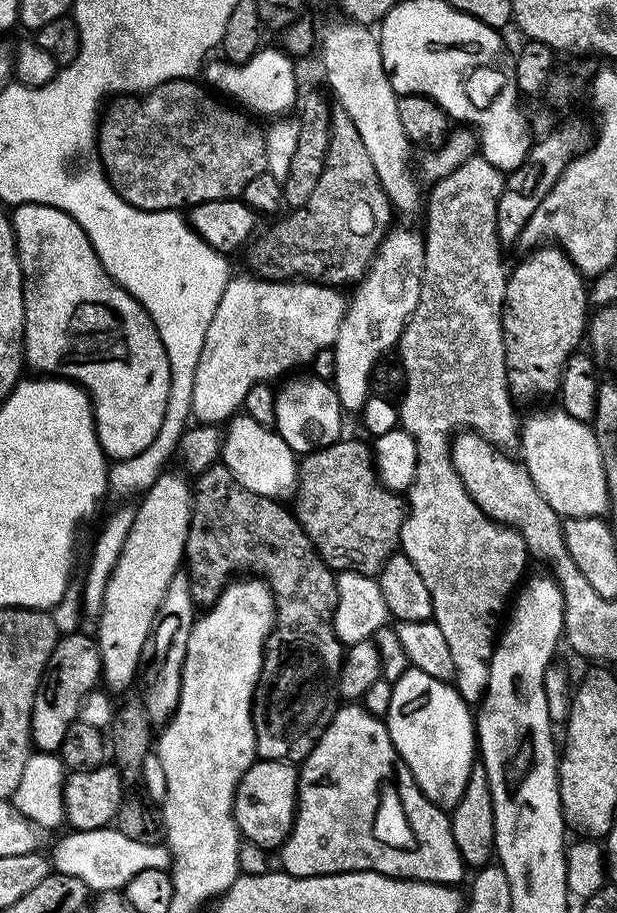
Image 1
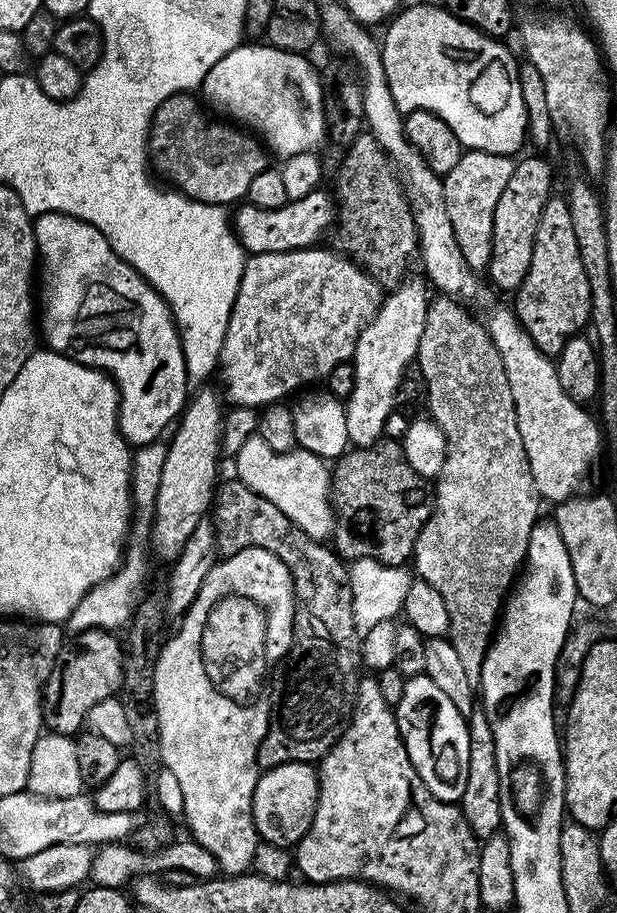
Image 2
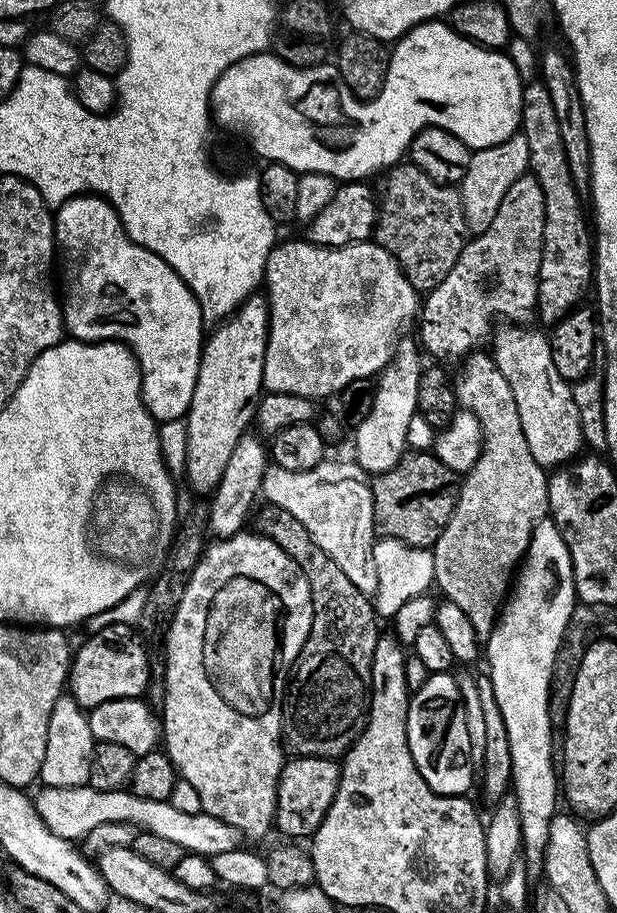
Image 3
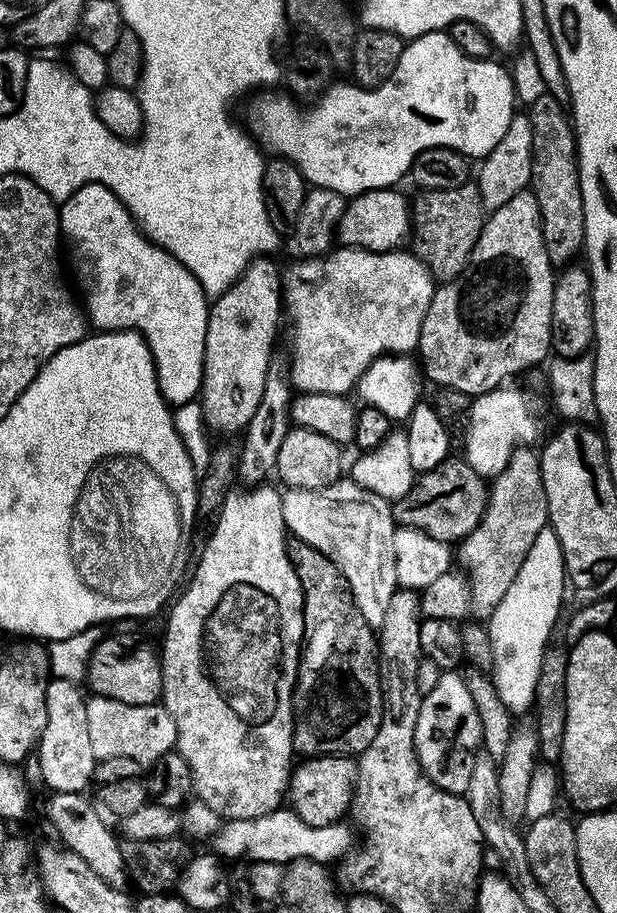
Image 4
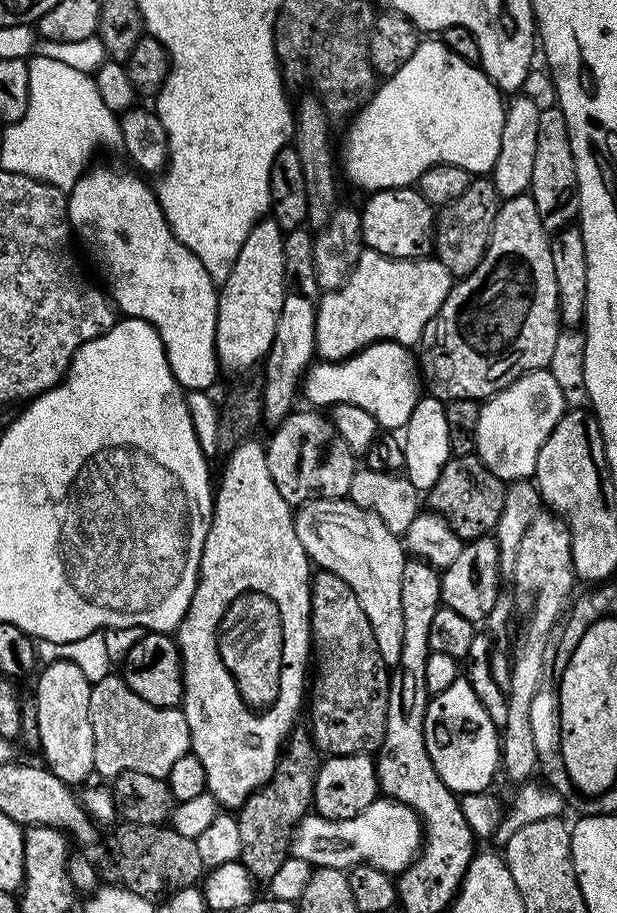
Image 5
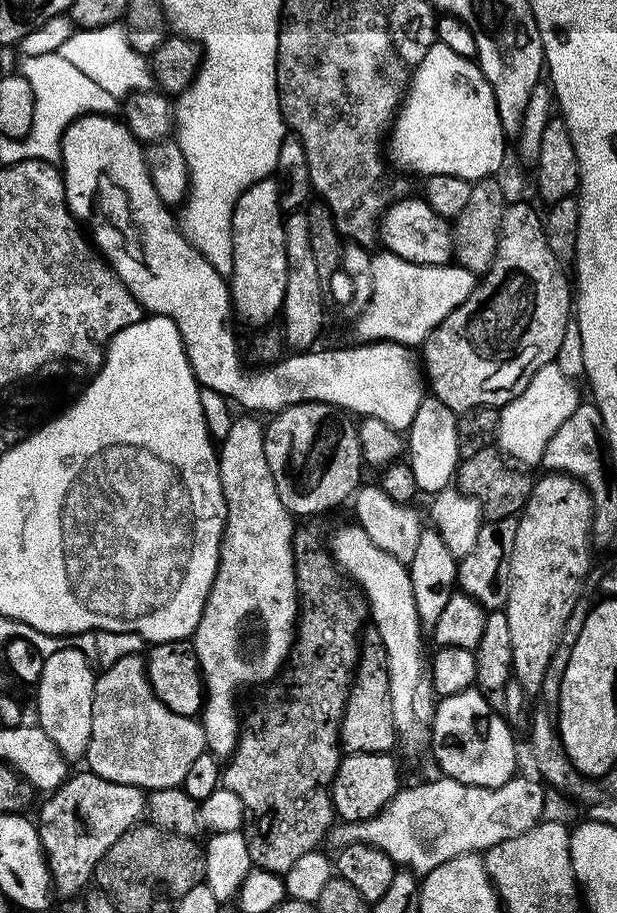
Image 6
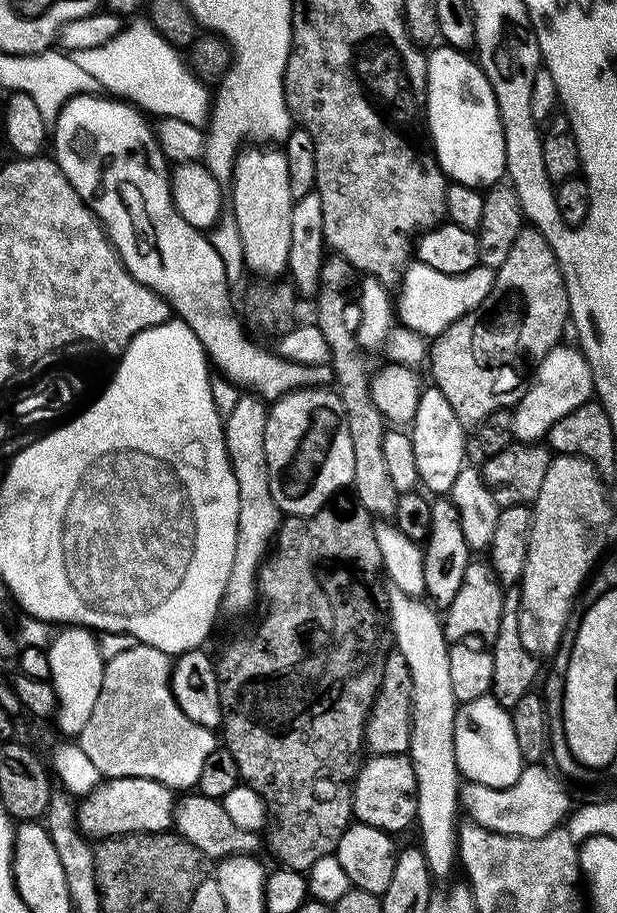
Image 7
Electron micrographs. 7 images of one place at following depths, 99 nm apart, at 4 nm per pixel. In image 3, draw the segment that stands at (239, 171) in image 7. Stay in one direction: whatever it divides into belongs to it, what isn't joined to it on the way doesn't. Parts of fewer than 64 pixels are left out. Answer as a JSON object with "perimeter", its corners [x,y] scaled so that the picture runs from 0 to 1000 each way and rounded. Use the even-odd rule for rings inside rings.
{"perimeter":[[[408,322],[376,343],[374,347],[352,354],[332,371],[324,387],[321,401],[321,418],[314,423],[314,436],[308,436],[305,453],[298,460],[301,467],[301,502],[297,520],[305,521],[305,530],[318,539],[342,541],[350,538],[360,524],[360,515],[366,515],[366,506],[373,506],[373,497],[379,497],[379,488],[404,472],[415,455],[417,441],[425,434],[428,418],[428,388],[434,378],[434,331],[426,323]]]}

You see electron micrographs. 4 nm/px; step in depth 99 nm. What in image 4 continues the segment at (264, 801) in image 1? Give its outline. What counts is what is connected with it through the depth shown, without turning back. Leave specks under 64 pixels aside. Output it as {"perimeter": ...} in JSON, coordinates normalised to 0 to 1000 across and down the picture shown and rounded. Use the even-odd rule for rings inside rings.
{"perimeter":[[[509,828],[488,831],[475,840],[464,872],[473,888],[483,892],[483,896],[489,896],[489,900],[496,900],[496,905],[548,903],[566,893],[571,871],[577,864],[577,838],[579,834],[567,828]]]}

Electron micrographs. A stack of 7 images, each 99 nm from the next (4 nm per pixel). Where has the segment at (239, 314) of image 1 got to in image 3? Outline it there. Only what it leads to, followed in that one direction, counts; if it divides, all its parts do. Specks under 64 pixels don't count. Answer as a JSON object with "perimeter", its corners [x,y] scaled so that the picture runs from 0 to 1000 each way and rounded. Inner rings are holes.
{"perimeter":[[[498,262],[467,263],[449,266],[447,271],[434,280],[428,291],[426,314],[434,314],[431,327],[434,331],[434,378],[428,388],[428,418],[426,424],[436,430],[455,429],[467,433],[543,435],[553,430],[564,421],[575,415],[593,415],[608,413],[618,404],[635,393],[642,378],[650,371],[655,355],[669,354],[677,342],[677,321],[674,315],[655,303],[642,284],[608,265],[585,265],[582,267],[558,267],[551,272],[524,272],[520,267],[501,267]]]}

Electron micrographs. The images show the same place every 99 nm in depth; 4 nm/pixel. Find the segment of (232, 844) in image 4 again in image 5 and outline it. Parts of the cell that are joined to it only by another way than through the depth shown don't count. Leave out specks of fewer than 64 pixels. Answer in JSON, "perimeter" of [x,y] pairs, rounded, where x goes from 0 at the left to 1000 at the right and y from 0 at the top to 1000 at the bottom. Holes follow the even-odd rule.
{"perimeter":[[[613,874],[574,896],[536,898],[511,892],[491,894],[473,912],[472,936],[514,951],[567,952],[598,946],[630,957],[661,952],[684,933],[684,899],[669,885],[643,876]]]}

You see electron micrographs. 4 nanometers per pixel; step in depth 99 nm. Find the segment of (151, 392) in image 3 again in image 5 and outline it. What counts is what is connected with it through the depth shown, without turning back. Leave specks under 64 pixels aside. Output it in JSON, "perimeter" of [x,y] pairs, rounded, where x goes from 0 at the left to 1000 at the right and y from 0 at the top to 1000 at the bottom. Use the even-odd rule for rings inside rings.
{"perimeter":[[[156,184],[136,189],[130,194],[130,198],[117,205],[115,210],[109,211],[110,217],[110,244],[117,246],[118,255],[125,260],[136,262],[136,267],[146,275],[156,279],[156,285],[162,288],[162,294],[169,297],[169,302],[175,306],[172,310],[173,319],[178,321],[178,329],[183,334],[203,347],[216,350],[235,350],[243,357],[250,357],[250,361],[263,370],[266,382],[269,383],[269,392],[276,396],[276,405],[282,410],[282,414],[290,418],[292,424],[300,427],[337,427],[342,421],[350,416],[350,407],[353,409],[353,395],[350,393],[350,345],[353,344],[353,311],[340,304],[340,300],[334,300],[334,291],[327,291],[327,287],[321,287],[321,283],[314,283],[314,278],[308,278],[308,274],[301,274],[301,269],[295,269],[295,265],[288,265],[288,261],[276,252],[276,248],[269,243],[269,239],[263,234],[259,223],[253,219],[251,209],[245,205],[238,206],[225,192],[212,193],[207,188],[180,188],[175,184]]]}

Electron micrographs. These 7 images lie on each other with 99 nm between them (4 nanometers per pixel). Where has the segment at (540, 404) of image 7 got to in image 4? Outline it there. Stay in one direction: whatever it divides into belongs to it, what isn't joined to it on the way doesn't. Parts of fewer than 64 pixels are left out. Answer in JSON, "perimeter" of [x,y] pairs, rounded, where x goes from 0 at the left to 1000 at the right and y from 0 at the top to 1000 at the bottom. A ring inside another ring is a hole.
{"perimeter":[[[812,423],[799,429],[784,429],[770,435],[759,449],[759,474],[749,499],[775,520],[786,524],[802,524],[840,488],[867,487],[869,476],[875,473],[854,436],[840,426],[823,424],[830,423]]]}

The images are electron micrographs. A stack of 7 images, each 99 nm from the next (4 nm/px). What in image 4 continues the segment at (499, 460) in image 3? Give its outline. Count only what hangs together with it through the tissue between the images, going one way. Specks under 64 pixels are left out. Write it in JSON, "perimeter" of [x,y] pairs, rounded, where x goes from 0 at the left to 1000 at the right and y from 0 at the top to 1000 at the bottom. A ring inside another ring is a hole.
{"perimeter":[[[856,488],[835,491],[823,508],[796,527],[791,556],[781,563],[781,570],[754,591],[744,593],[742,618],[759,633],[767,676],[789,677],[801,673],[820,646],[827,646],[833,633],[840,633],[840,624],[846,624],[846,616],[853,616],[853,607],[859,607],[865,589],[890,577],[875,502],[862,494]]]}

